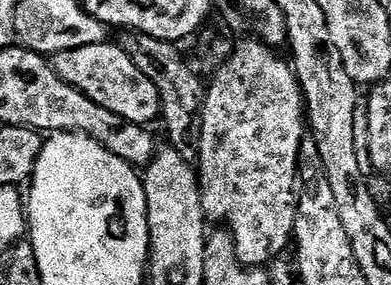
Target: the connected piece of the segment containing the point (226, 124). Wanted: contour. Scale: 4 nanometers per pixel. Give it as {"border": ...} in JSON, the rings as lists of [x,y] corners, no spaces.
{"border":[[[249,40],[235,45],[228,57],[221,63],[222,66],[214,74],[214,83],[209,83],[204,104],[204,116],[202,117],[202,131],[200,132],[200,156],[196,163],[198,186],[202,190],[202,207],[207,219],[211,223],[221,224],[229,230],[236,244],[236,256],[245,266],[265,267],[265,262],[278,258],[286,250],[286,245],[291,245],[294,237],[294,225],[296,224],[296,212],[298,211],[298,153],[302,147],[302,139],[308,130],[306,119],[306,104],[302,96],[302,86],[298,82],[298,75],[289,61],[281,58],[277,49],[271,48],[264,42]]]}

